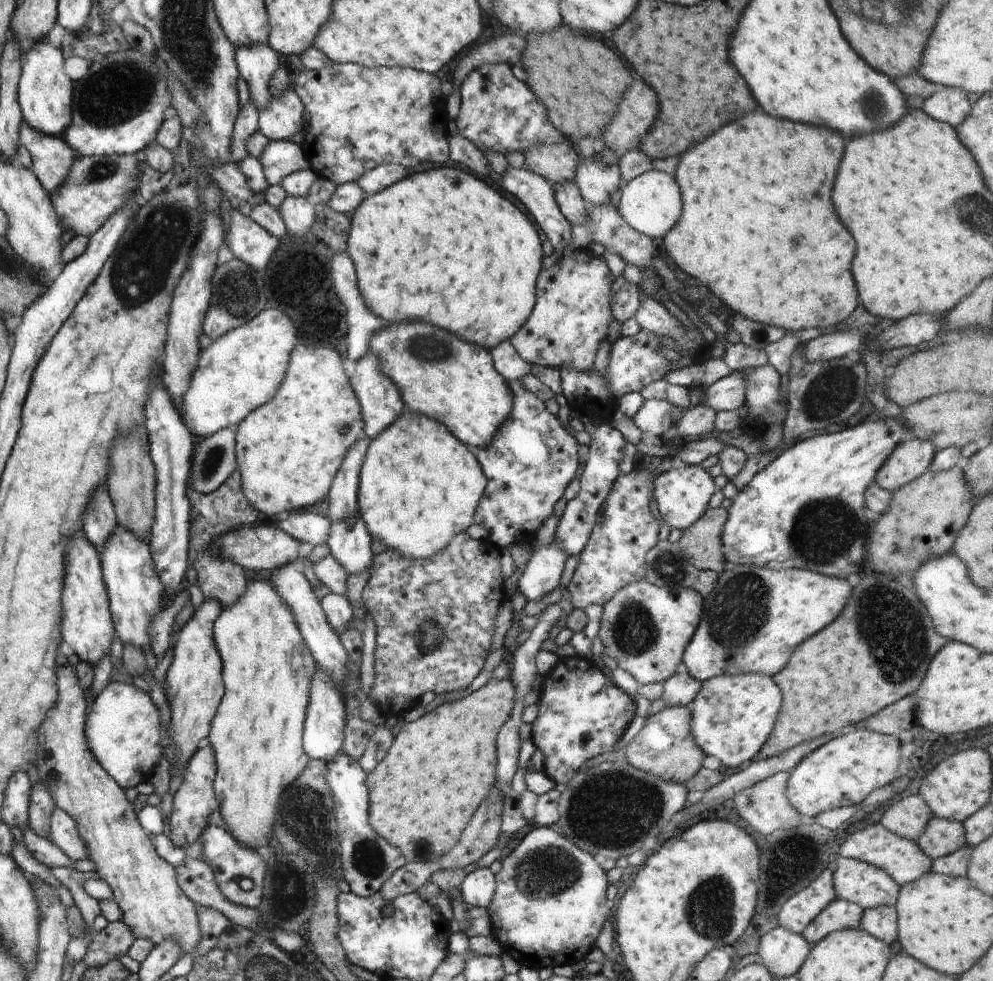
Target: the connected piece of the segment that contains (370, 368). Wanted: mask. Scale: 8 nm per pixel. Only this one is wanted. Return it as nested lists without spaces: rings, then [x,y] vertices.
[[[370,351],[366,353],[364,358],[360,358],[353,365],[353,372],[349,374],[352,390],[360,402],[362,408],[362,418],[364,418],[364,433],[368,437],[368,444],[372,444],[372,440],[384,432],[388,426],[392,426],[400,414],[406,408],[402,400],[400,391],[396,388],[396,383],[392,382],[386,374],[382,374],[380,366],[378,366],[378,357],[374,356]]]

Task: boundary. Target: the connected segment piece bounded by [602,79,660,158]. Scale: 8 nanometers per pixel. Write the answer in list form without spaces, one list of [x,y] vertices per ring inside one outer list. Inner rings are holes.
[[[643,79],[634,81],[634,84],[626,90],[624,98],[620,100],[618,110],[612,118],[612,122],[604,128],[602,139],[618,158],[640,146],[640,140],[648,134],[652,123],[657,119],[660,112],[660,102],[658,96],[651,86],[648,86]]]

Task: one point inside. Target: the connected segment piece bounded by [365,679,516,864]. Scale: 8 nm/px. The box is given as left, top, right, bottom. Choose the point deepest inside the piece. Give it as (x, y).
(450, 753)

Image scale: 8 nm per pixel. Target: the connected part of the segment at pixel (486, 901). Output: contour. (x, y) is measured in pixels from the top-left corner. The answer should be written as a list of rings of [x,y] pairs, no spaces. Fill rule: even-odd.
[[[482,867],[466,875],[459,886],[466,904],[476,908],[488,908],[495,893],[495,874],[489,867]]]

